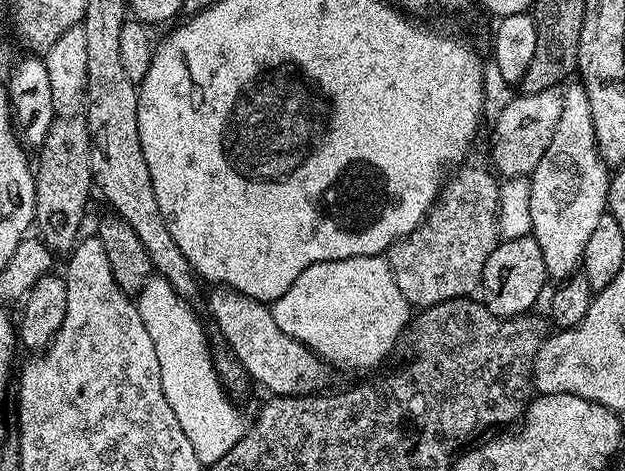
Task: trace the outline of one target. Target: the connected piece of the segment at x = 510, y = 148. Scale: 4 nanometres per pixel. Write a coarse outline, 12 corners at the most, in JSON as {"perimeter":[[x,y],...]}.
{"perimeter":[[560,87],[498,114],[492,167],[532,177],[563,114]]}

